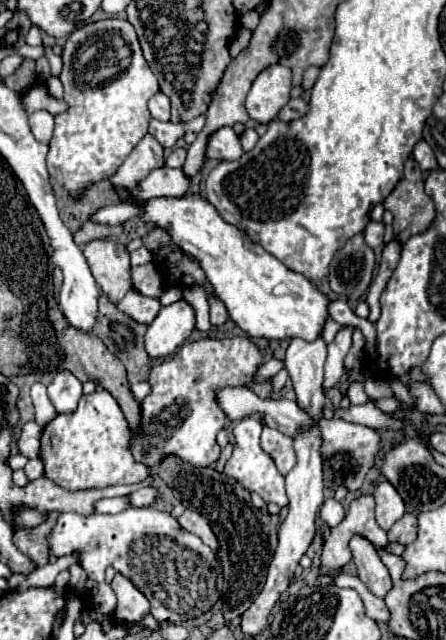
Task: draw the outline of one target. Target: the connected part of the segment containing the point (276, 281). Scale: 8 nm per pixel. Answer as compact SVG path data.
M138 188L120 190L124 202L140 206L140 218L164 228L172 242L184 252L192 254L208 280L214 286L216 296L226 304L230 318L254 338L286 340L302 338L314 342L328 320L330 298L322 294L308 278L288 270L280 260L268 254L262 246L252 242L242 230L222 220L216 208L200 198L198 194L188 198L154 198L154 200L132 200Z

